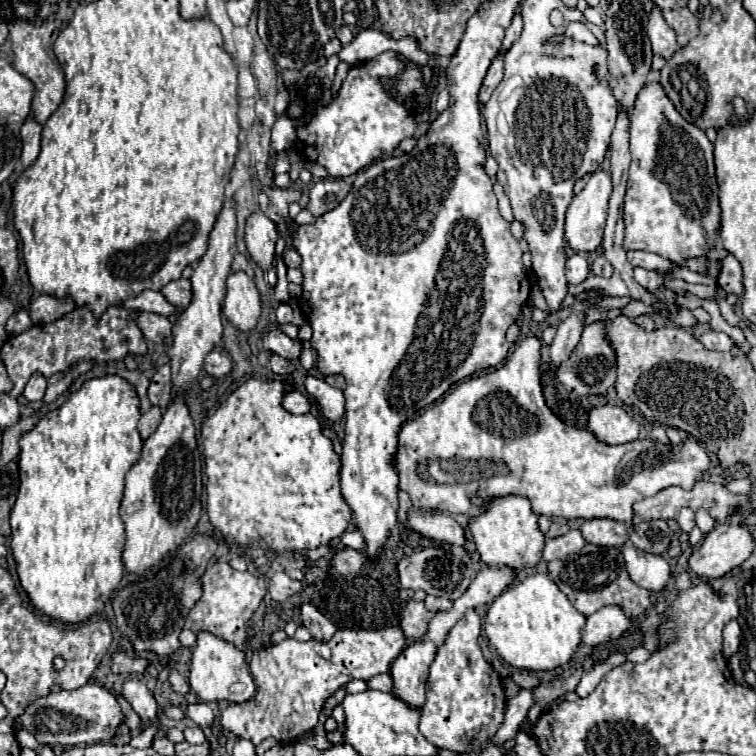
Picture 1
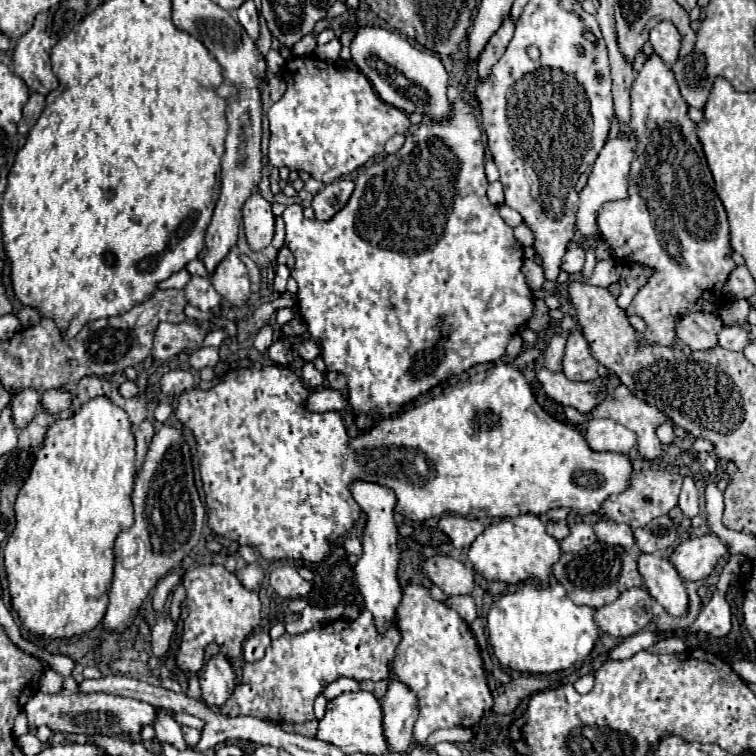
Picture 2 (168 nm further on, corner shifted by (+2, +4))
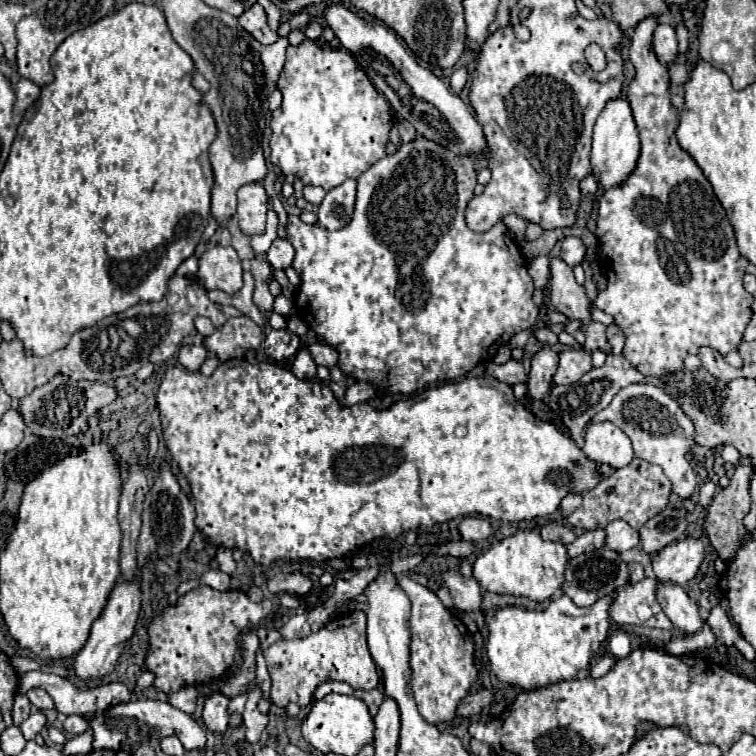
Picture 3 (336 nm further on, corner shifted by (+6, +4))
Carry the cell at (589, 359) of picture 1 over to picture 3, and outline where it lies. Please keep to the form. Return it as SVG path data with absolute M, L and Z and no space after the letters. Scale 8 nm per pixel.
M566 346L560 350L560 364L554 376L554 384L574 384L592 368L592 358L582 348Z

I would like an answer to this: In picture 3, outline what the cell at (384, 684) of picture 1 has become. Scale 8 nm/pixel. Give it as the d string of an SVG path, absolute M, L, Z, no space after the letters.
M374 688L374 690L354 690L354 696L368 704L368 710L370 710L372 716L378 712L378 706L384 700L384 692L378 690L378 688Z

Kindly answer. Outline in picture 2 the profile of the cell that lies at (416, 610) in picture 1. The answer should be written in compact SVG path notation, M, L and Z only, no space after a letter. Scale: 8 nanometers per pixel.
M406 586L404 598L398 608L398 630L400 630L400 644L396 648L396 656L392 660L392 674L396 680L406 684L416 700L418 700L418 720L414 726L414 738L424 742L434 730L438 728L452 728L452 726L474 726L480 718L490 712L492 708L492 694L486 684L486 674L482 668L480 650L470 626L444 602L438 602L430 596L430 590L424 586Z

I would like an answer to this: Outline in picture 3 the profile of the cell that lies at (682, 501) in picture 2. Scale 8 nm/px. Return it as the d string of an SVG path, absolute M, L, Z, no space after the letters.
M630 384L622 388L608 408L596 412L592 416L592 422L604 422L610 420L616 424L622 432L626 432L634 444L634 456L640 460L646 460L650 464L656 464L664 470L664 474L672 480L674 492L686 500L696 490L696 472L692 468L692 462L688 458L690 448L694 446L692 422L684 416L682 408L658 386L652 384Z

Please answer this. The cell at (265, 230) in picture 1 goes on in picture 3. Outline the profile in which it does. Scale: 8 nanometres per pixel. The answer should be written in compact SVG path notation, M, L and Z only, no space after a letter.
M260 182L246 184L238 190L238 222L246 236L262 234L266 224L268 196Z

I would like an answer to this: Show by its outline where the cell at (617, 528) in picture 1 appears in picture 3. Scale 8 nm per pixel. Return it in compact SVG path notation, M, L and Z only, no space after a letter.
M612 520L606 524L606 546L612 548L614 552L624 552L634 546L638 546L638 530L634 530L628 522L624 520Z

